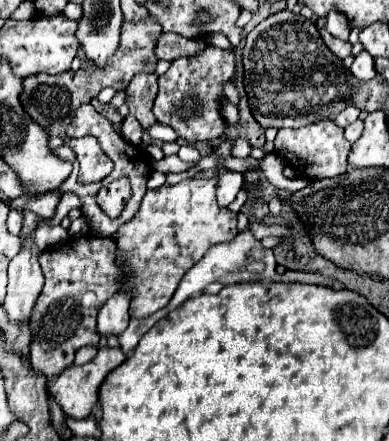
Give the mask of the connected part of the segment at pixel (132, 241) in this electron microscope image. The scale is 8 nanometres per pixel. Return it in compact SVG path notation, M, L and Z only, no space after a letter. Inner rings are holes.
M219 176L209 178L209 180L189 178L189 180L183 180L173 186L163 184L157 190L147 190L135 216L117 230L117 240L115 240L117 242L117 260L115 262L117 262L119 270L123 272L119 290L129 292L129 296L131 296L131 304L129 304L131 318L147 318L147 316L155 314L157 310L161 310L163 306L167 306L167 302L175 294L183 274L193 264L197 264L211 246L229 242L239 234L237 214L231 212L229 208L223 208L217 204L217 180L219 180Z

